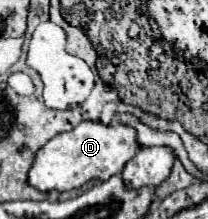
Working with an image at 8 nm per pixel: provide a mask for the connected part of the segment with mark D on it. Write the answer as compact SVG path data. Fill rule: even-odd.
M94 120L80 122L74 130L56 134L42 150L38 150L32 170L28 172L28 182L42 192L64 192L80 188L90 180L108 180L114 174L120 174L128 160L134 158L138 150L136 130L128 124L102 124Z

